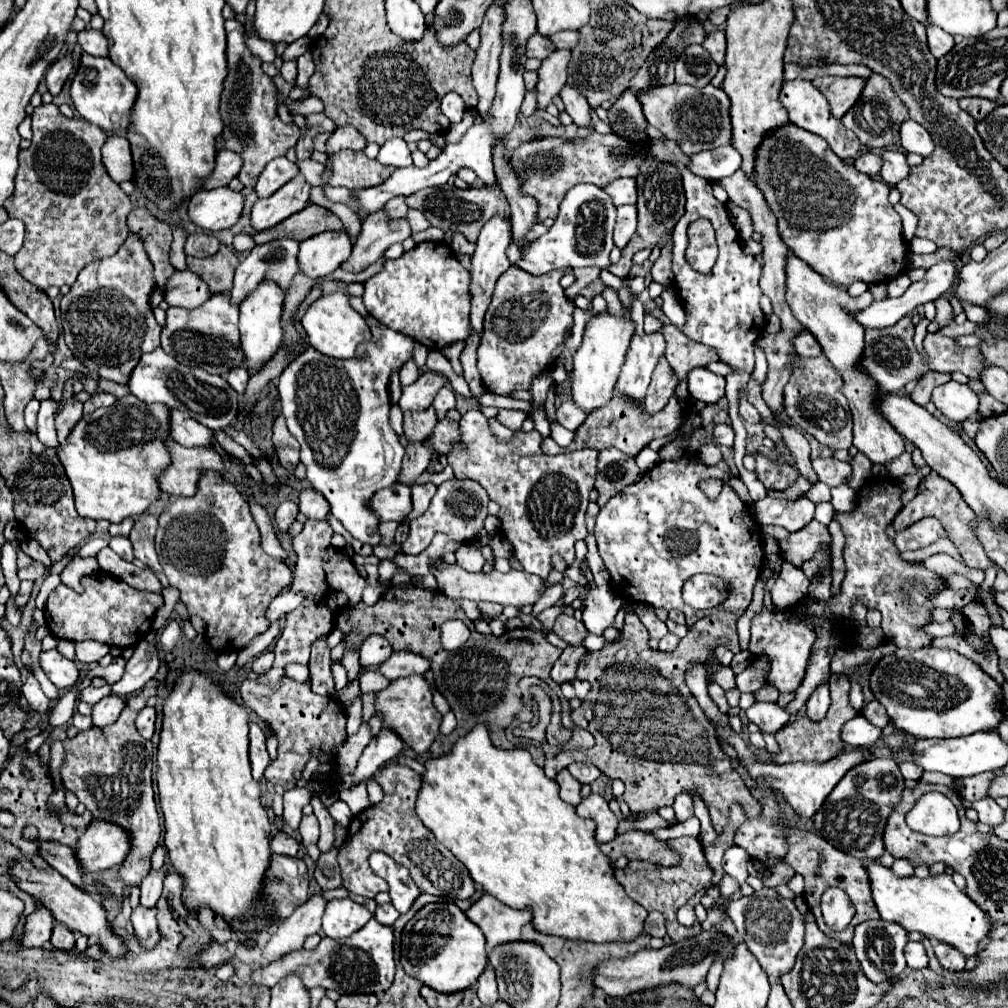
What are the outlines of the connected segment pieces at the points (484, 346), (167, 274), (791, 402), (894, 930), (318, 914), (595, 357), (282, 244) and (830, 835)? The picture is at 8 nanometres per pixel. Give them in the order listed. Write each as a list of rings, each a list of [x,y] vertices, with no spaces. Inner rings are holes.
[[[516,265],[500,275],[492,301],[484,315],[484,337],[478,347],[478,371],[488,391],[508,395],[516,389],[528,389],[532,377],[552,363],[550,353],[564,339],[564,331],[572,327],[574,305],[568,303],[560,287],[562,275],[572,269],[556,269],[554,273],[534,277]]]
[[[138,207],[128,215],[128,227],[132,233],[138,233],[144,239],[144,247],[148,247],[148,257],[156,267],[158,287],[164,291],[168,279],[176,273],[176,269],[170,263],[170,243],[172,243],[170,225],[158,221],[146,207]]]
[[[822,355],[816,359],[802,359],[804,367],[794,367],[788,385],[784,387],[784,411],[804,431],[814,435],[822,445],[832,449],[852,447],[852,413],[848,399],[842,393],[844,381],[832,363]]]
[[[884,919],[864,921],[864,923],[856,925],[852,947],[862,965],[862,971],[868,975],[868,979],[872,979],[874,983],[882,983],[882,981],[898,977],[906,969],[904,947],[908,943],[908,935],[910,933],[900,923],[888,923]]]
[[[316,891],[304,907],[298,907],[290,917],[286,917],[276,931],[272,933],[270,941],[266,943],[262,955],[268,961],[276,961],[286,953],[292,953],[294,949],[300,949],[304,939],[312,933],[318,933],[322,927],[322,915],[326,909],[326,899],[322,891]]]
[[[608,311],[604,313],[598,313],[594,315],[588,323],[586,323],[586,329],[584,329],[584,341],[580,345],[580,349],[574,353],[574,363],[572,363],[572,399],[574,403],[584,411],[584,413],[592,413],[604,405],[610,403],[612,399],[612,391],[614,391],[614,385],[616,385],[616,379],[620,375],[620,369],[626,361],[626,351],[630,347],[630,339],[634,335],[634,323],[630,321],[628,317],[628,311],[626,311],[626,317],[612,317]]]
[[[278,239],[266,245],[256,245],[252,253],[238,265],[234,277],[234,289],[230,293],[230,303],[240,307],[240,303],[260,287],[262,281],[274,281],[282,291],[288,291],[294,275],[298,273],[298,243],[294,239]]]
[[[872,757],[852,767],[840,779],[840,783],[828,795],[820,811],[814,815],[814,827],[828,843],[844,851],[846,855],[852,855],[860,861],[880,859],[886,853],[882,829],[886,827],[886,821],[896,809],[896,805],[902,801],[902,793],[904,777],[898,763],[894,759]]]

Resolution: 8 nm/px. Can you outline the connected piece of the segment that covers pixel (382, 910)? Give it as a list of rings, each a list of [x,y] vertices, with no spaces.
[[[386,903],[386,905],[378,905],[376,913],[374,913],[374,919],[378,923],[384,923],[384,925],[392,925],[396,919],[398,919],[398,911],[392,907],[392,903]]]

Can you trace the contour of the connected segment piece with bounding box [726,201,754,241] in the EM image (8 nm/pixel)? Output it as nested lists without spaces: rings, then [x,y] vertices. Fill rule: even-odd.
[[[728,201],[726,203],[728,207],[728,215],[732,219],[732,225],[736,227],[738,235],[742,237],[742,241],[748,241],[752,239],[752,233],[754,233],[754,225],[752,225],[752,219],[750,219],[750,213],[746,209],[740,209],[736,203]]]

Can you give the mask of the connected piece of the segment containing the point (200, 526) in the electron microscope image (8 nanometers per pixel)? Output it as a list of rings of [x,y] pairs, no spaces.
[[[206,475],[204,481],[200,479],[200,491],[198,491],[198,495],[194,495],[194,497],[176,497],[176,499],[172,501],[172,507],[166,507],[166,509],[162,511],[162,515],[158,517],[156,551],[158,551],[158,555],[160,555],[160,561],[162,561],[162,565],[164,565],[164,573],[166,573],[168,581],[170,581],[170,585],[180,591],[180,601],[186,603],[188,613],[190,613],[190,615],[200,615],[200,617],[206,621],[206,635],[204,635],[204,637],[206,637],[210,649],[216,651],[216,653],[238,653],[238,651],[244,649],[254,637],[258,637],[260,633],[264,633],[264,631],[270,627],[270,621],[268,621],[268,617],[266,617],[268,605],[272,603],[272,599],[274,599],[276,595],[280,595],[280,593],[284,591],[284,587],[288,587],[288,585],[292,583],[292,571],[290,571],[290,567],[288,567],[282,559],[274,559],[274,557],[270,557],[270,555],[264,553],[264,549],[262,549],[262,545],[260,545],[260,531],[258,531],[258,525],[254,523],[254,519],[252,519],[252,515],[250,515],[250,509],[248,509],[246,499],[240,495],[238,489],[234,489],[230,483],[226,483],[220,475]]]

